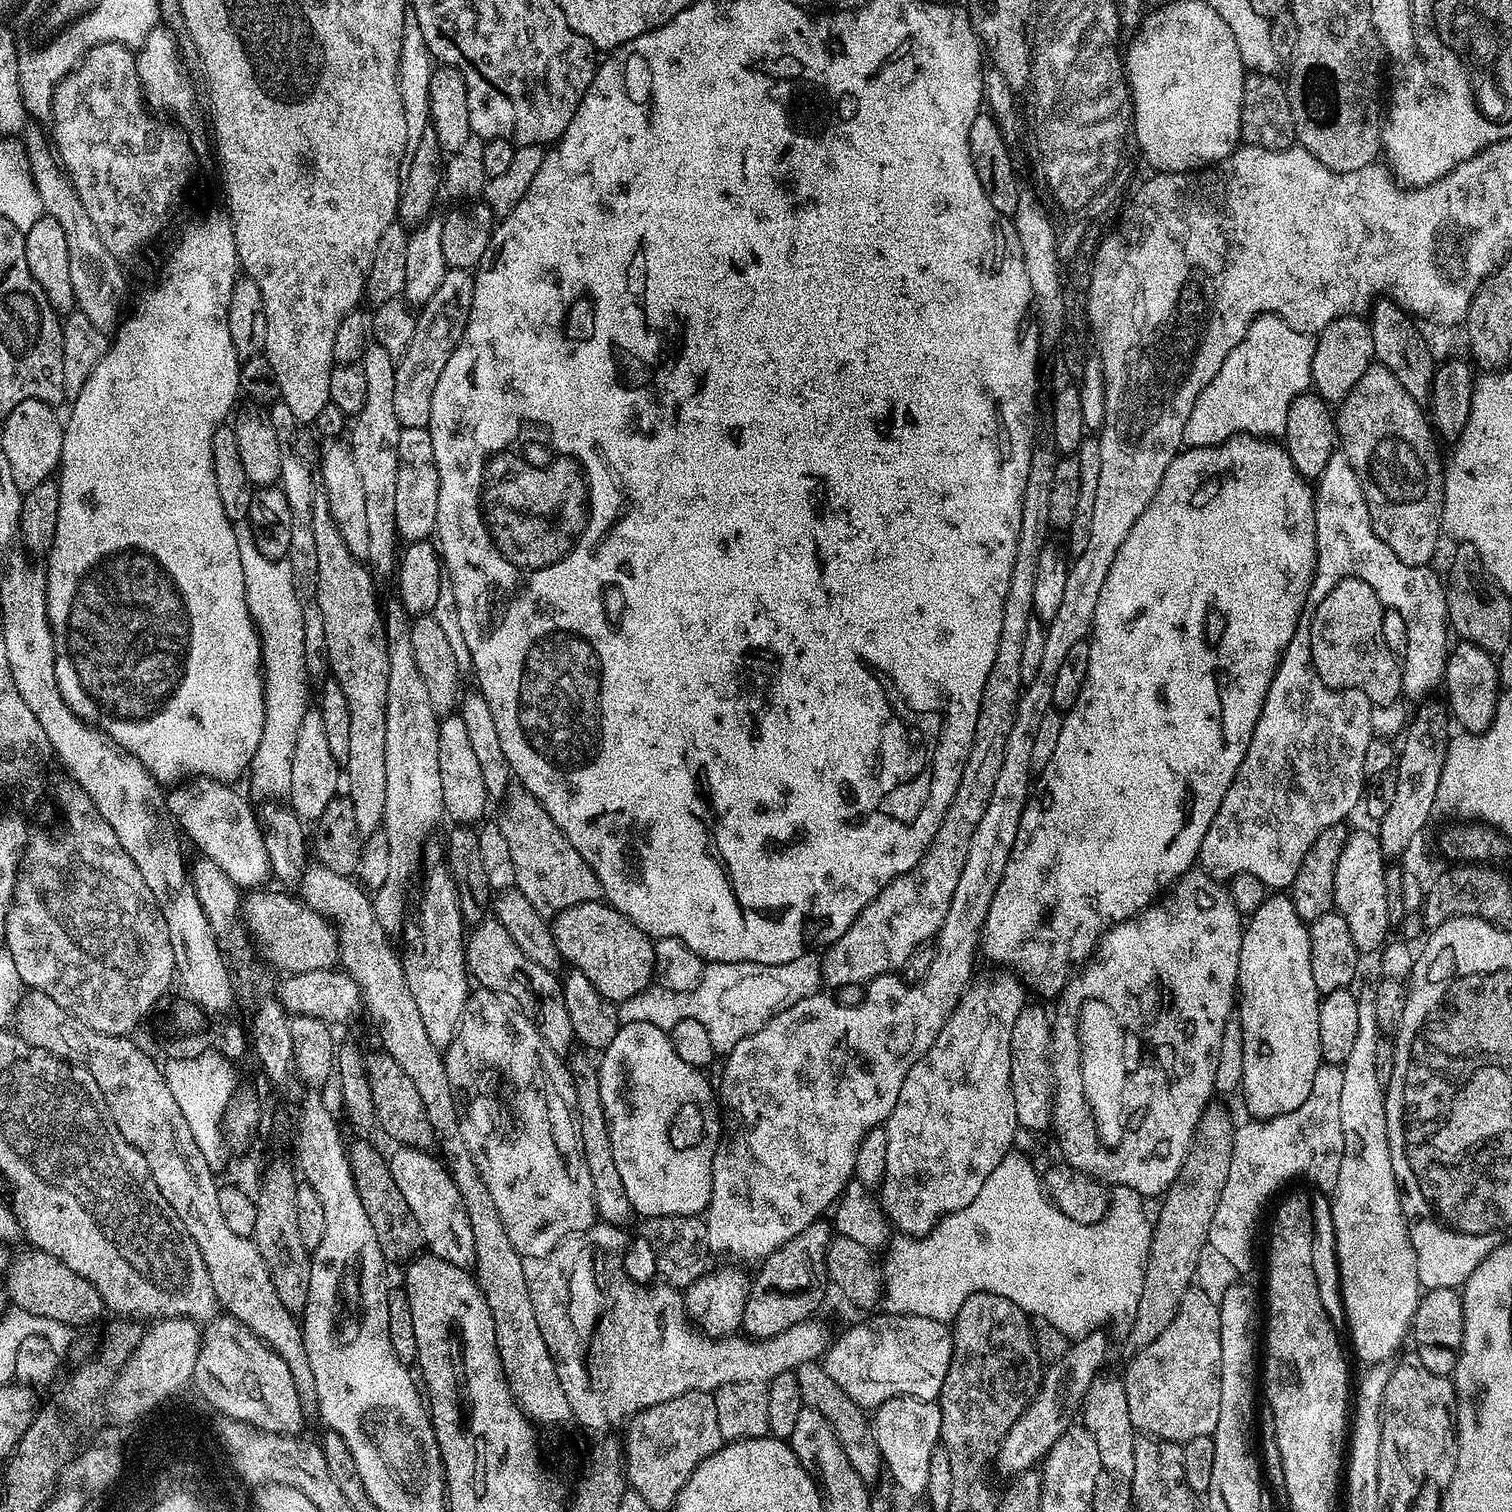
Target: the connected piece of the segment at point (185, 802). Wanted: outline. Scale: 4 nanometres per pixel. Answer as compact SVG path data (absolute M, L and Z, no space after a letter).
M207 778L197 779L188 788L188 792L173 787L167 793L167 809L171 819L188 834L189 838L201 848L203 855L207 859L213 860L223 872L230 877L237 886L244 890L252 890L264 879L269 879L270 867L268 863L268 854L266 852L266 842L264 841L264 829L261 821L252 813L252 808L235 792L235 787L219 780L209 780Z

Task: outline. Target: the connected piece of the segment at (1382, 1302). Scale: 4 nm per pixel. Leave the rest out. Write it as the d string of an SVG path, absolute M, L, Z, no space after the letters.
M1375 991L1360 992L1356 997L1358 1002L1358 1035L1354 1041L1354 1046L1346 1062L1341 1067L1342 1072L1342 1098L1339 1103L1342 1122L1342 1138L1345 1139L1344 1153L1342 1154L1341 1170L1338 1173L1338 1182L1334 1195L1331 1197L1334 1230L1336 1231L1336 1258L1340 1272L1340 1294L1344 1304L1344 1312L1347 1316L1347 1331L1352 1331L1352 1344L1356 1347L1356 1356L1360 1360L1365 1360L1365 1365L1380 1366L1388 1360L1400 1348L1400 1343L1406 1340L1409 1335L1414 1310L1418 1310L1418 1302L1422 1295L1420 1279L1418 1278L1418 1266L1416 1265L1416 1255L1412 1249L1412 1243L1408 1237L1408 1224L1404 1221L1404 1212L1400 1208L1400 1189L1396 1187L1396 1175L1392 1169L1392 1159L1390 1158L1390 1142L1388 1141L1388 1131L1386 1130L1386 1106L1384 1105L1385 1089L1378 1082L1378 1069L1374 1066L1374 1054L1378 1050L1378 1042L1382 1038L1381 1030L1378 1026L1374 1010Z

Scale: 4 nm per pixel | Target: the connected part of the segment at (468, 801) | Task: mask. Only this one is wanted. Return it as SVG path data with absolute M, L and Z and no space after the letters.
M459 714L445 716L438 730L438 770L442 774L442 798L447 819L460 826L472 826L485 819L484 811L490 807L486 781L482 778L482 762L474 754L466 722Z

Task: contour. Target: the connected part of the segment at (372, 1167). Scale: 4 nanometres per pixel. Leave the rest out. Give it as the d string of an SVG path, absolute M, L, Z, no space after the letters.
M349 1145L348 1161L351 1163L351 1174L355 1180L355 1189L366 1209L366 1216L374 1228L375 1237L378 1239L380 1256L387 1263L409 1263L418 1256L426 1246L425 1235L418 1225L418 1220L410 1206L406 1203L397 1183L389 1172L387 1159L372 1146Z

